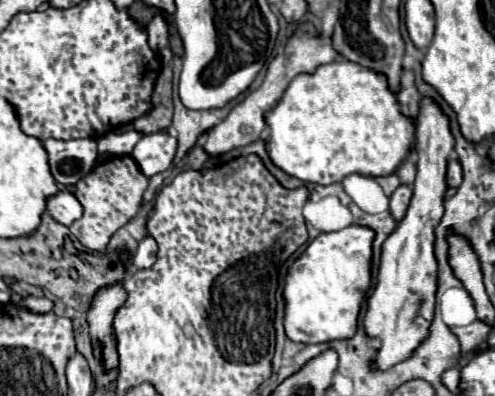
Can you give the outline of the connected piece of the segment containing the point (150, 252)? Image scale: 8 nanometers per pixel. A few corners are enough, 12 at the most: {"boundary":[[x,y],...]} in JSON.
{"boundary":[[146,235],[136,249],[134,265],[148,269],[156,261],[158,245]]}

